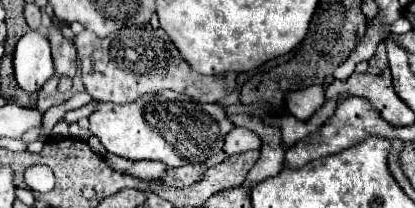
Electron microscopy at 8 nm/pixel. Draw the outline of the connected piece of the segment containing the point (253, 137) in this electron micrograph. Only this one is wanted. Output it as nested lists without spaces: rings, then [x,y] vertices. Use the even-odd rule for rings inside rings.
[[[235,127],[227,137],[225,137],[225,147],[223,147],[223,153],[227,157],[231,155],[239,155],[239,153],[245,153],[249,149],[261,149],[261,137],[257,133],[253,133],[251,129],[245,129],[245,127]]]

